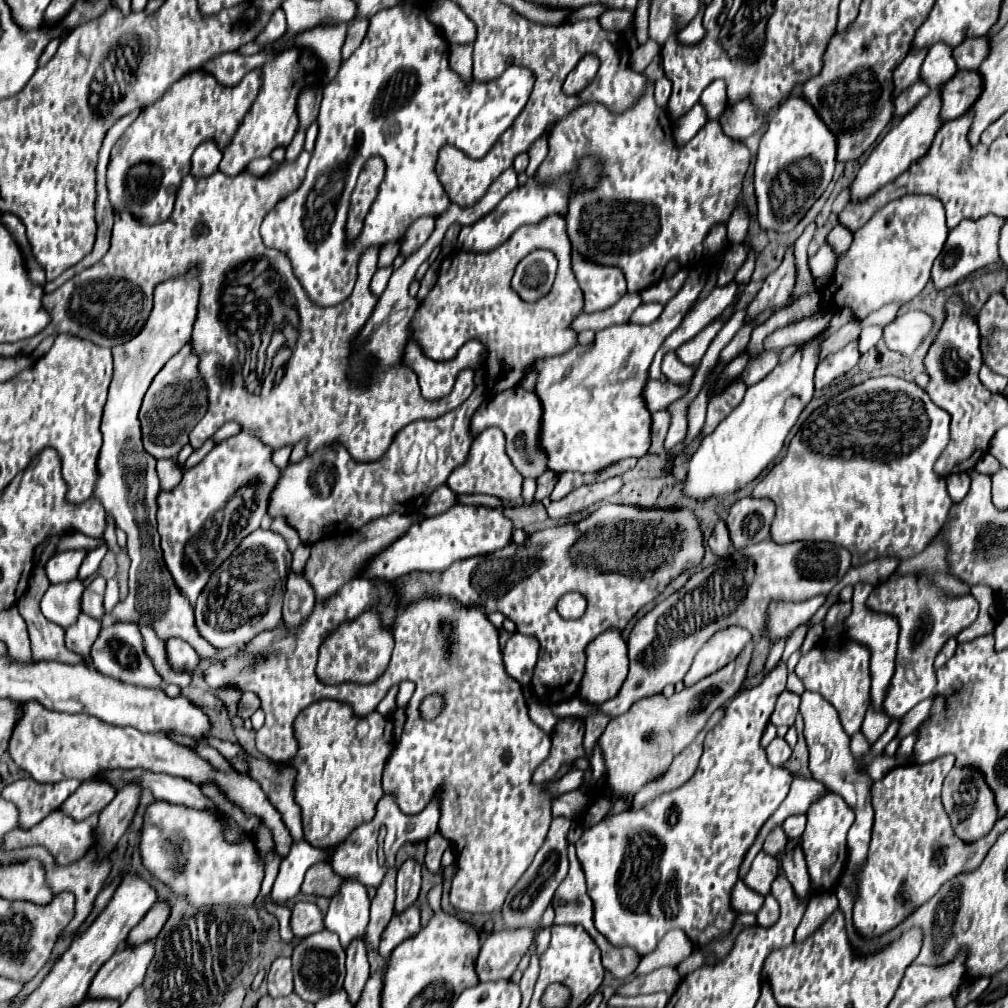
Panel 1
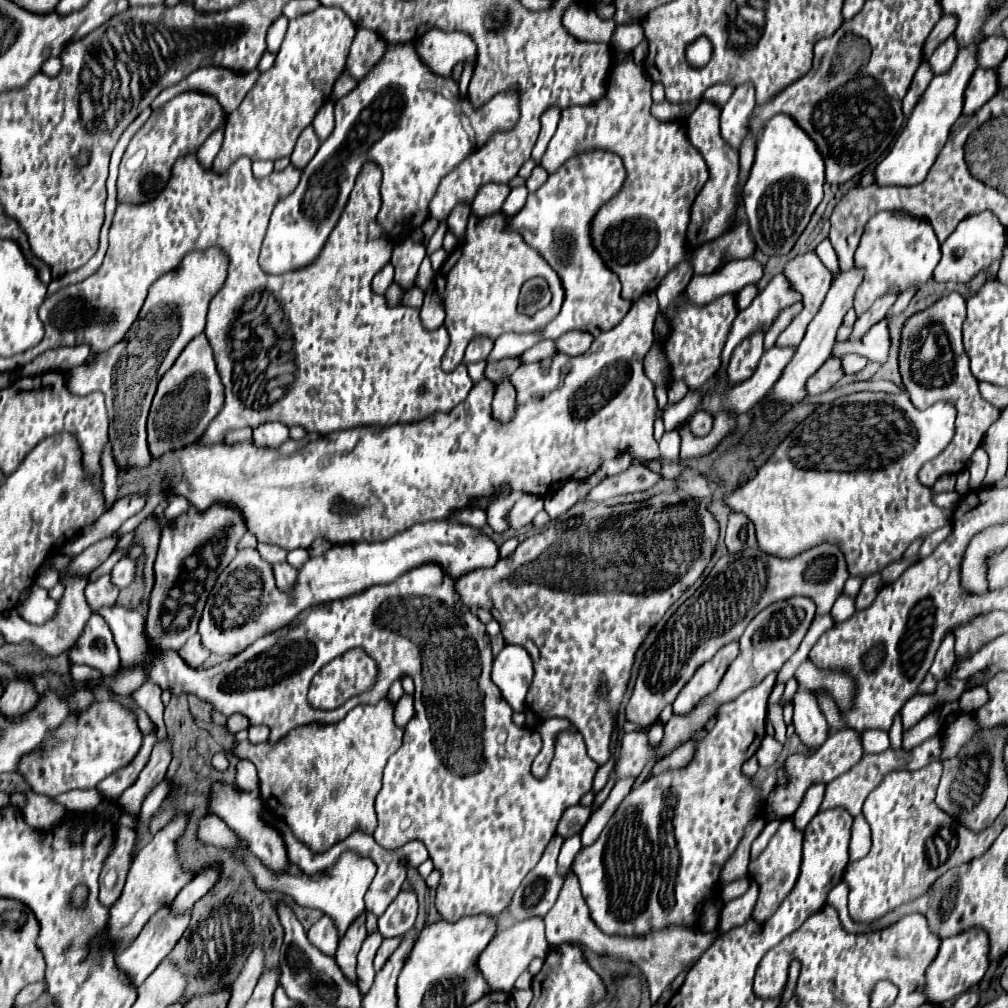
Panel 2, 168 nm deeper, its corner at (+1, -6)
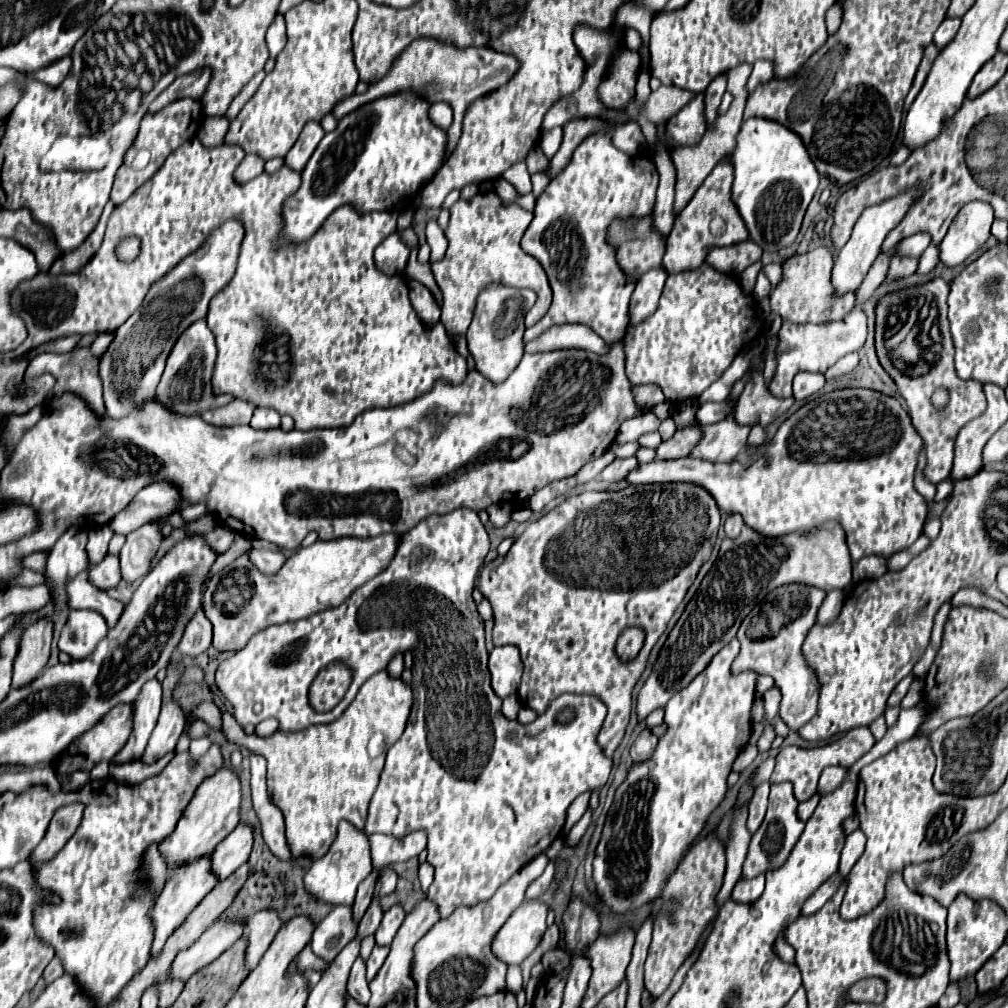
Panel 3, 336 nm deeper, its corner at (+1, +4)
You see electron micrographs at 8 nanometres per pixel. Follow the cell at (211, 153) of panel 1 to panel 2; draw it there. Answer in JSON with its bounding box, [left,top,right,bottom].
[198,128,224,168]

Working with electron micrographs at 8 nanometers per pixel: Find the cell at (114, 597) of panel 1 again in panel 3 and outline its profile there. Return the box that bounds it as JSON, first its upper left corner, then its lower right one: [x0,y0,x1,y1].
[120,524,162,582]

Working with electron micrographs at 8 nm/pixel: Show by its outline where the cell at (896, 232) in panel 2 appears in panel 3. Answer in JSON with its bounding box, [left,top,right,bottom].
[894,232,930,258]

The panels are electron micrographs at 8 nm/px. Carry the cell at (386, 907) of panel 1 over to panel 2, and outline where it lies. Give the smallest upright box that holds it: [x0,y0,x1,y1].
[356,932,382,994]

